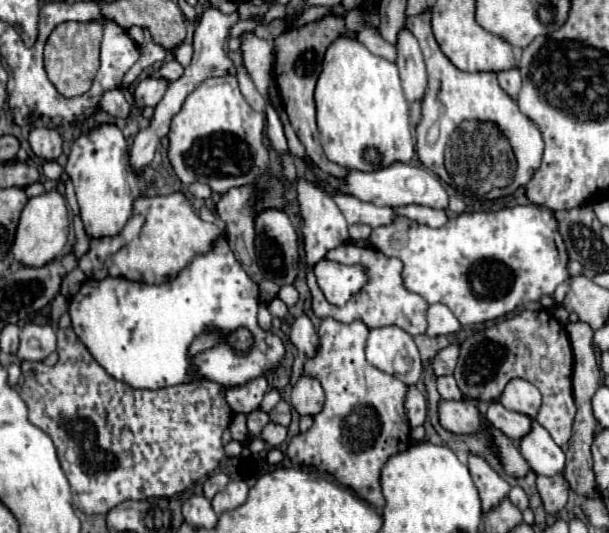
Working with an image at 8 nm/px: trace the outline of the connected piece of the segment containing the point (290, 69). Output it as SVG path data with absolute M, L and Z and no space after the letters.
M325 16L317 22L305 24L301 28L289 28L283 34L279 34L273 42L275 46L275 84L279 88L281 94L281 102L283 108L289 116L289 122L293 126L293 130L297 132L301 144L305 146L307 156L327 174L345 180L347 176L347 168L333 164L327 160L327 156L323 154L321 142L319 142L319 130L315 124L315 102L313 102L313 90L315 90L315 82L321 74L321 62L325 56L325 50L329 48L329 44L339 36L339 34L351 34L345 28L345 20L343 18L335 18L335 16Z

